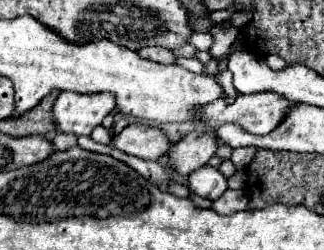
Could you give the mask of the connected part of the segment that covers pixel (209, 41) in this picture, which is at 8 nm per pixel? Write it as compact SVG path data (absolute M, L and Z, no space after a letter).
M196 32L190 40L192 46L196 46L198 50L210 50L214 44L214 36L210 32Z

